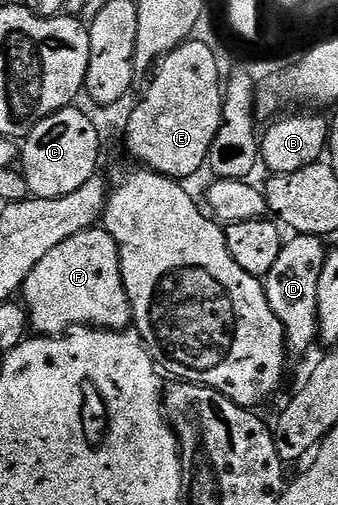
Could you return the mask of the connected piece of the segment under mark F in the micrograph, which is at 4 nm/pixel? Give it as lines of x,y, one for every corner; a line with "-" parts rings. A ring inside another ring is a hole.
102,227
85,229
72,235
72,239
64,239
60,247
52,247
52,251
32,267
28,279
22,284
20,297
26,306
29,328
43,337
56,337
79,327
125,330
134,320
122,278
118,244

